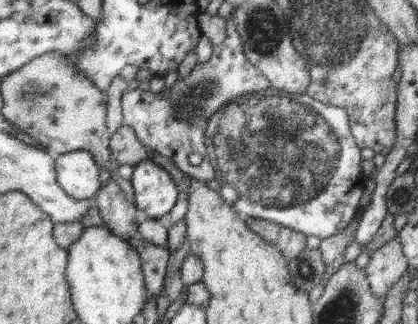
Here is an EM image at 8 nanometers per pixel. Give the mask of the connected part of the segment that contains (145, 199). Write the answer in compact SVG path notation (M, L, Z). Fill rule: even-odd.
M152 159L134 166L130 183L134 188L135 207L148 215L151 222L168 215L174 208L179 191L172 177Z

